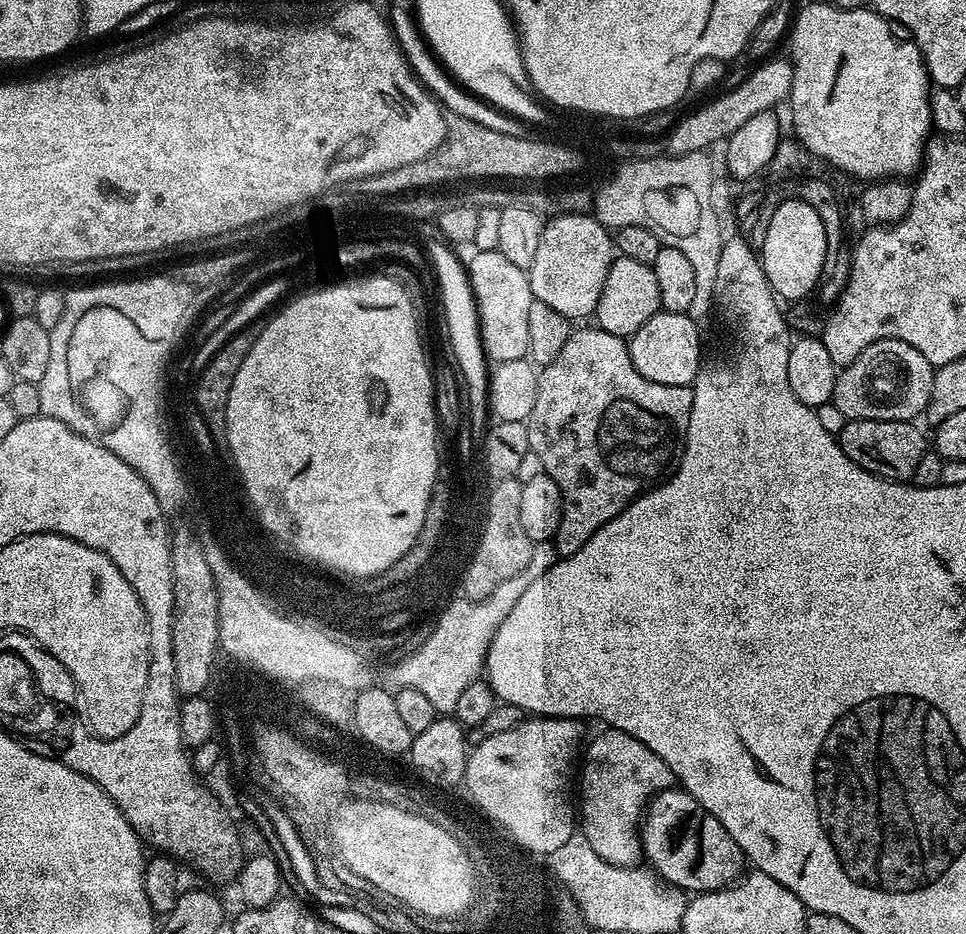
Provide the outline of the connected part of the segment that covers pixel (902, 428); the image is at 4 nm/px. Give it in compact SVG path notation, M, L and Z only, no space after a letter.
M850 420L838 435L840 449L862 470L887 480L911 481L925 454L924 436L907 420Z

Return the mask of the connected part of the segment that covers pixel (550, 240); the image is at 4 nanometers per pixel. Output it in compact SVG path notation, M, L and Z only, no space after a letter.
M553 215L544 225L538 254L534 254L532 267L527 269L532 295L558 310L569 322L580 322L576 320L595 313L613 259L613 237L595 215Z

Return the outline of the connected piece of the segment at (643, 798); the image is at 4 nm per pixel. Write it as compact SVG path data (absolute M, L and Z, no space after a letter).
M616 728L604 730L589 746L584 769L578 772L578 828L586 842L590 842L594 854L619 868L637 867L642 860L639 831L648 801L673 784L670 766L666 766L650 746Z

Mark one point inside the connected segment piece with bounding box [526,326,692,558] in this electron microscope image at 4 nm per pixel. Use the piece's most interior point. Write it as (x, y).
(606, 435)

